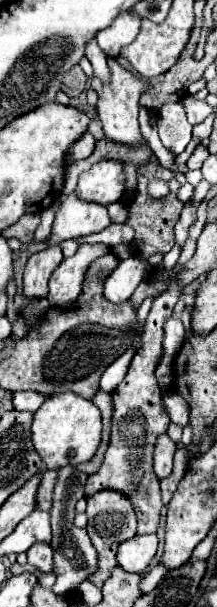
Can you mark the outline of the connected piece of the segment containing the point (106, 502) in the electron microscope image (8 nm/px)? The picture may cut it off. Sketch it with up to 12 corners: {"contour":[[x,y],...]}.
{"contour":[[127,494],[87,498],[87,532],[99,552],[95,586],[109,578],[121,542],[135,536]]}

